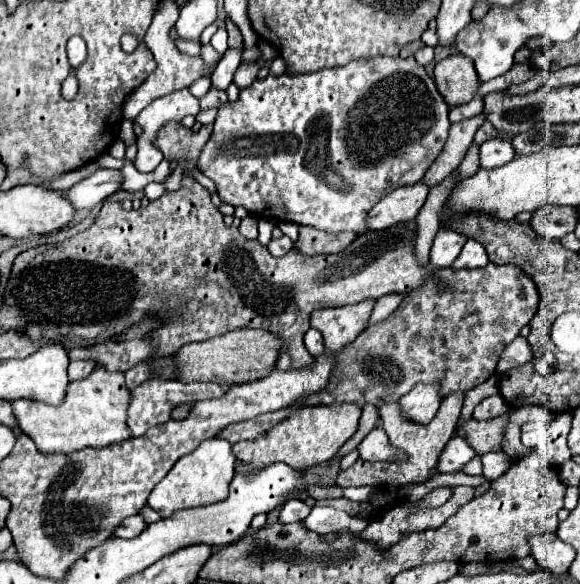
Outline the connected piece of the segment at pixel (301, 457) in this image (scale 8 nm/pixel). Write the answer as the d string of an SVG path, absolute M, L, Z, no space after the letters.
M353 403L341 405L303 405L291 413L291 417L279 421L265 435L259 435L251 441L239 441L233 445L233 453L237 457L237 473L261 469L263 465L285 461L287 465L305 471L317 463L329 461L337 455L347 439L351 439L357 431L361 417L361 409Z

